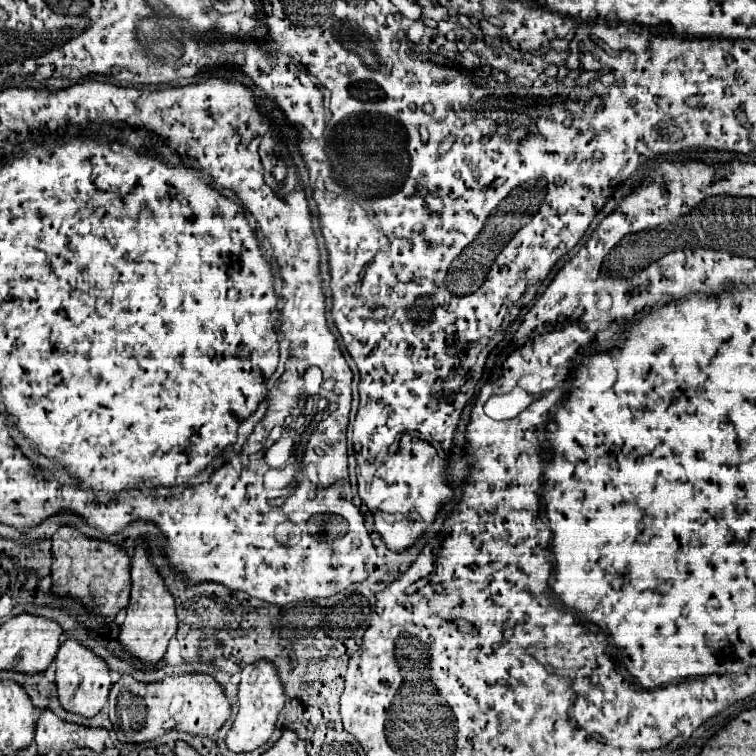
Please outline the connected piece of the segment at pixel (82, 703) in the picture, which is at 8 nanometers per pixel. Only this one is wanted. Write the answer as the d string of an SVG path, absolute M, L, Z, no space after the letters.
M66 640L56 654L54 668L56 668L58 700L60 700L62 708L68 712L86 716L86 718L94 718L108 702L108 692L112 686L112 678L110 678L110 670L106 666L106 662L102 658L98 658L96 654L92 654L82 644L78 644L76 640Z

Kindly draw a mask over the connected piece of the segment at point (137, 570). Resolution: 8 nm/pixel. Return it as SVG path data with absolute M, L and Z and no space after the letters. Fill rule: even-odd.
M138 546L132 558L132 594L130 594L130 604L126 608L126 620L120 626L120 636L118 636L120 646L132 658L144 662L146 666L152 666L164 658L168 642L176 634L176 624L178 620L176 620L174 598L166 590L164 580L160 578L156 568L152 566L146 548Z

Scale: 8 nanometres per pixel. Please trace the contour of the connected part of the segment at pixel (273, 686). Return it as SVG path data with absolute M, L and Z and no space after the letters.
M260 660L258 664L246 666L242 670L242 682L238 686L238 714L226 736L228 750L246 754L260 748L264 742L268 742L276 728L276 720L278 720L280 710L284 708L284 702L286 702L286 696L282 690L280 676L270 662Z

